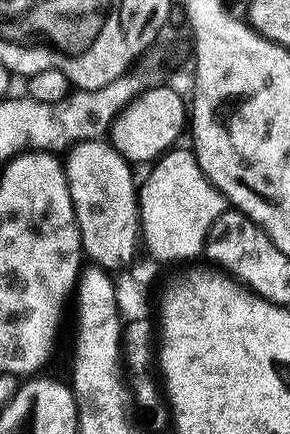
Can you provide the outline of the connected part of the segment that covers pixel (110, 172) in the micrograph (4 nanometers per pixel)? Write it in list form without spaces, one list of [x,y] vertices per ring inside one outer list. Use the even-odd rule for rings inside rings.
[[[104,138],[79,140],[67,149],[66,155],[62,163],[72,205],[76,207],[83,255],[105,270],[131,265],[136,242],[138,246],[138,184],[132,181],[133,165]]]

